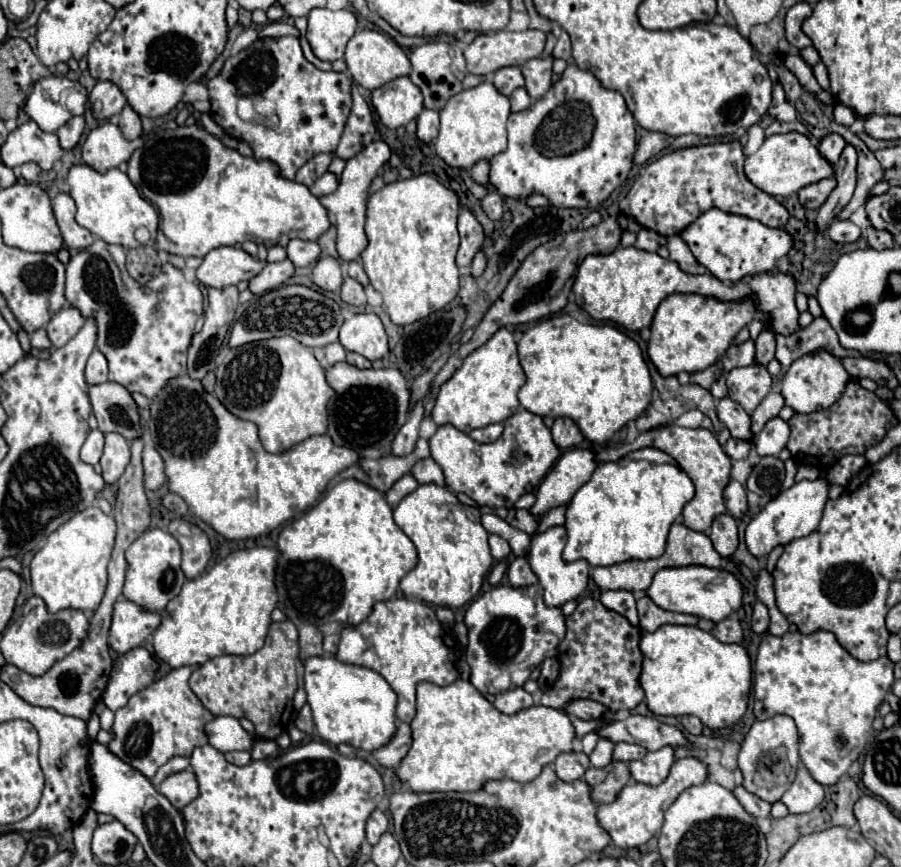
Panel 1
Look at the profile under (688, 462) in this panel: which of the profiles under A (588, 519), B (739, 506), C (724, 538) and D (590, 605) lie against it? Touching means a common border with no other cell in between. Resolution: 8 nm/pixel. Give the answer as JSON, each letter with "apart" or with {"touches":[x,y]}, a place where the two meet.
{"A":{"touches":[679,466]},"B":{"touches":[723,495]},"C":{"touches":[714,518]},"D":"apart"}

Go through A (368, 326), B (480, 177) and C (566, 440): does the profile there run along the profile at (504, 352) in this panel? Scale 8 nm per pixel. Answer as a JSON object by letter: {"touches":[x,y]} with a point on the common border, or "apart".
{"A":"apart","B":"apart","C":"apart"}

